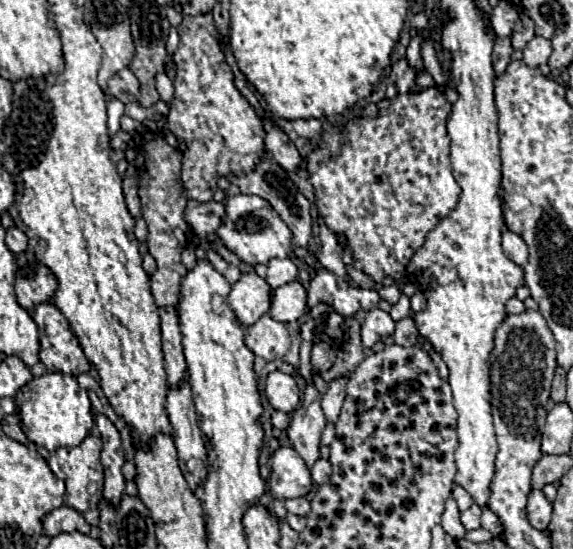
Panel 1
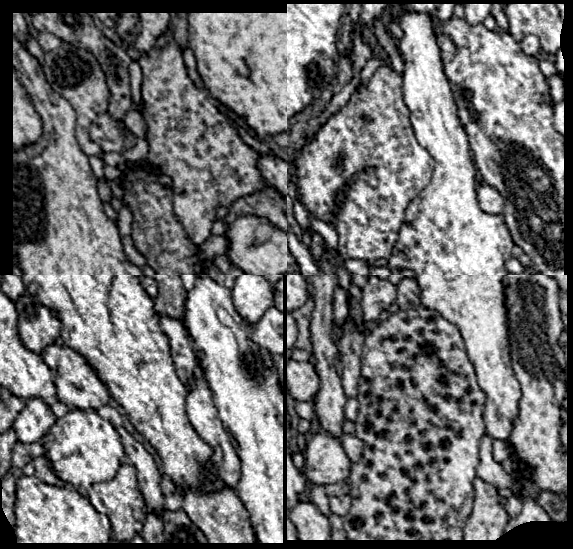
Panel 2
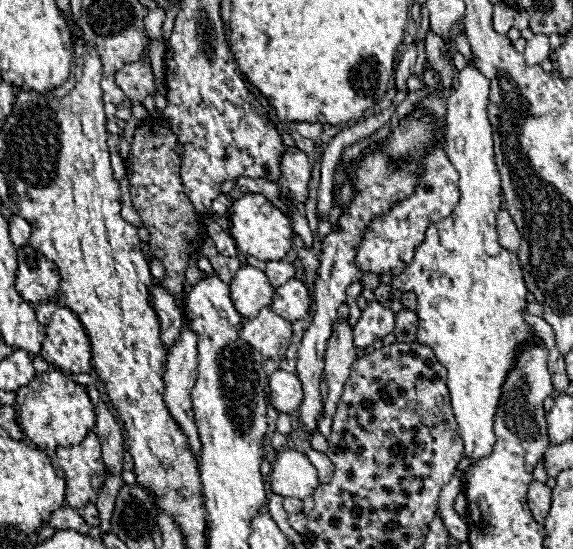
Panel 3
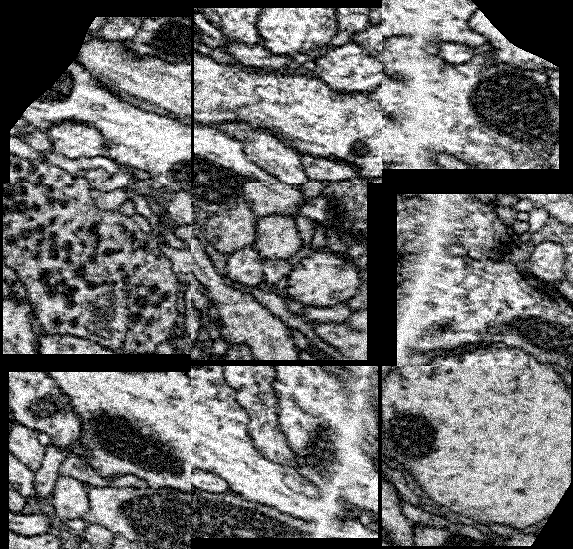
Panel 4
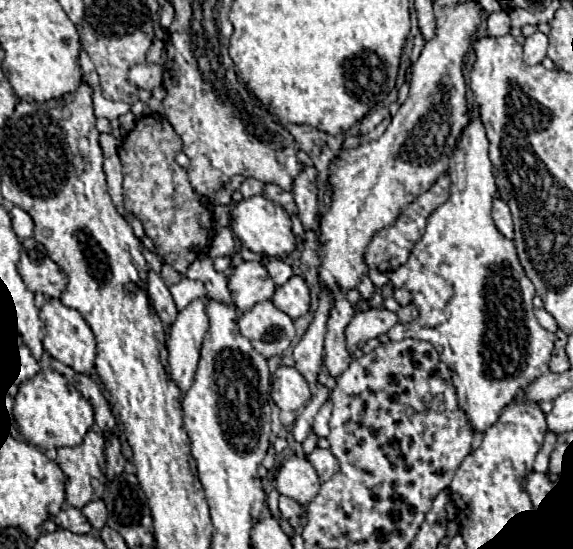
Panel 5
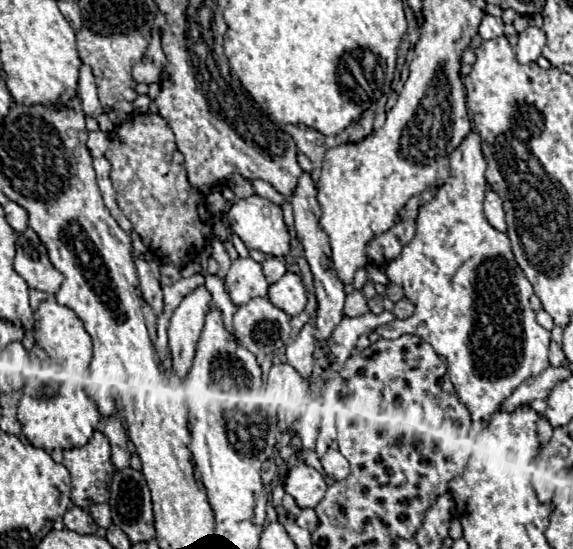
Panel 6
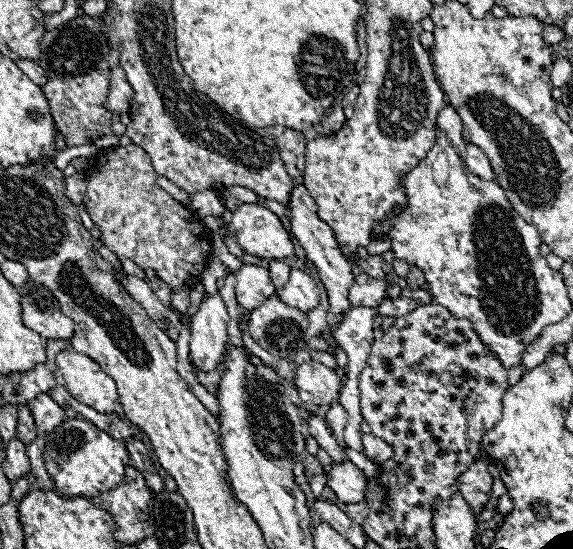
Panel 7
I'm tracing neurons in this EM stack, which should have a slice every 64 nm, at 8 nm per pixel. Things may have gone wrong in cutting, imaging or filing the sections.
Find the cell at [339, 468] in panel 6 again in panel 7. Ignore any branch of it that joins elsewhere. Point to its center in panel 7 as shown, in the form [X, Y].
[377, 450]

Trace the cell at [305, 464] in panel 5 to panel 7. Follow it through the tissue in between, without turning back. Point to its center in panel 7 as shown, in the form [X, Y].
[350, 484]

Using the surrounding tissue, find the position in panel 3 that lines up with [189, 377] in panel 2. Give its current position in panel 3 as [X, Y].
[173, 362]

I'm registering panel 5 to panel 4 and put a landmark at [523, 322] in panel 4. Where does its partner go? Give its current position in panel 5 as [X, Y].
[206, 64]

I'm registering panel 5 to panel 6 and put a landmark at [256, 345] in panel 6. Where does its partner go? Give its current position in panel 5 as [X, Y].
[262, 346]

